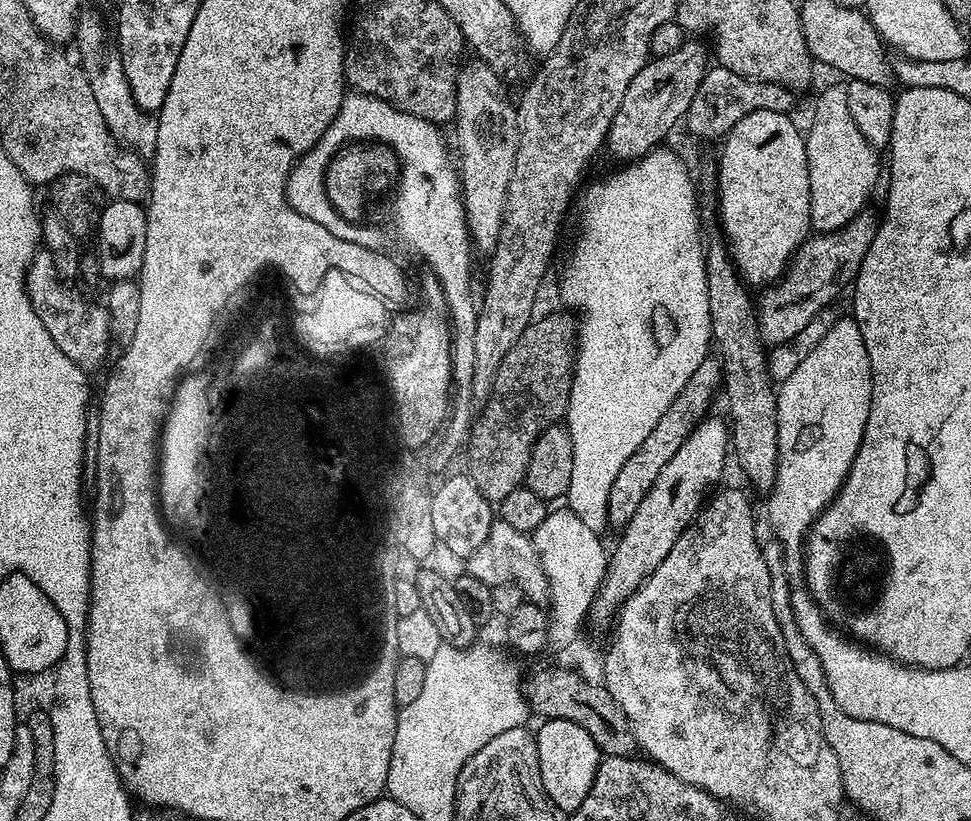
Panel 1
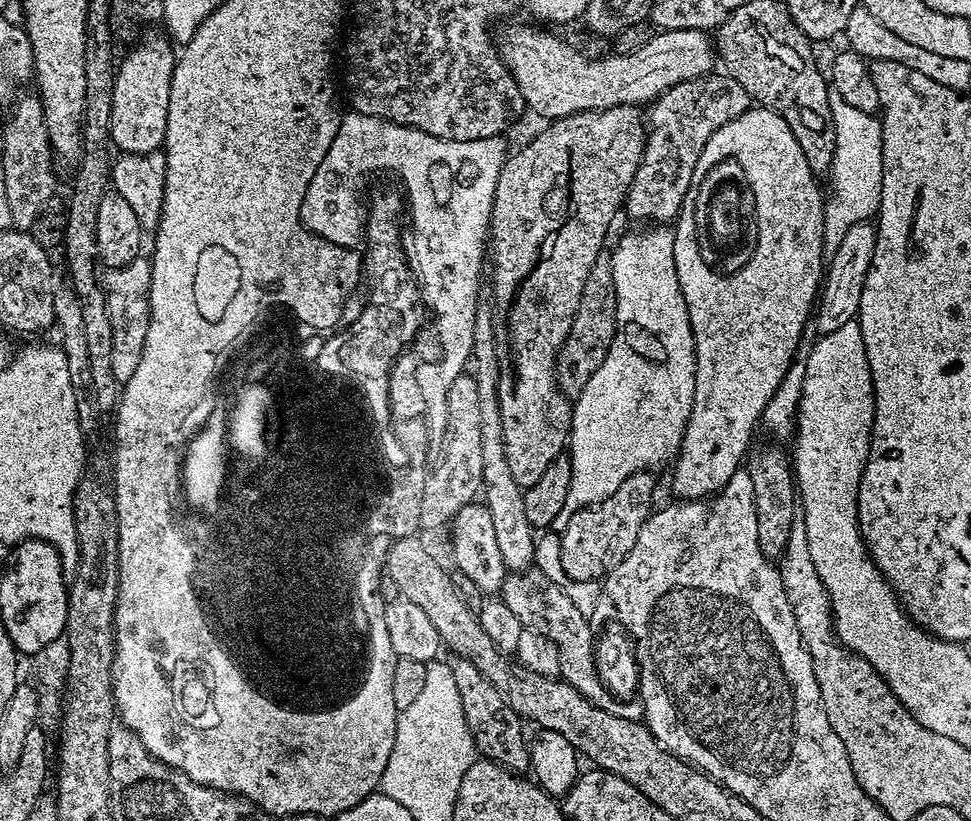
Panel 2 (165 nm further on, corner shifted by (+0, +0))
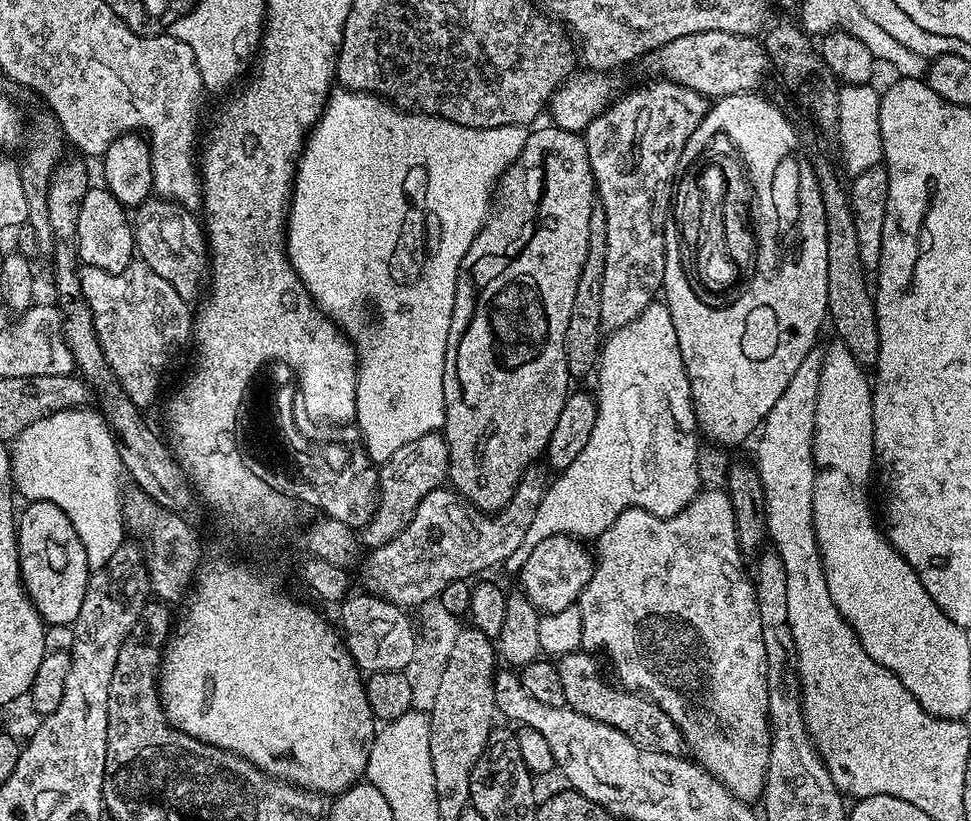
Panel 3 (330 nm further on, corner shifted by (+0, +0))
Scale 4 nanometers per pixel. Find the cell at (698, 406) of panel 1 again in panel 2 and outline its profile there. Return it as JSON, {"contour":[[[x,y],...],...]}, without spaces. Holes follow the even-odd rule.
{"contour":[[[651,471],[635,472],[627,476],[614,494],[594,505],[586,505],[563,521],[564,532],[559,533],[562,550],[562,570],[571,580],[603,581],[630,554],[634,542],[638,542],[638,530],[654,511],[652,495],[656,492],[656,480]]]}

